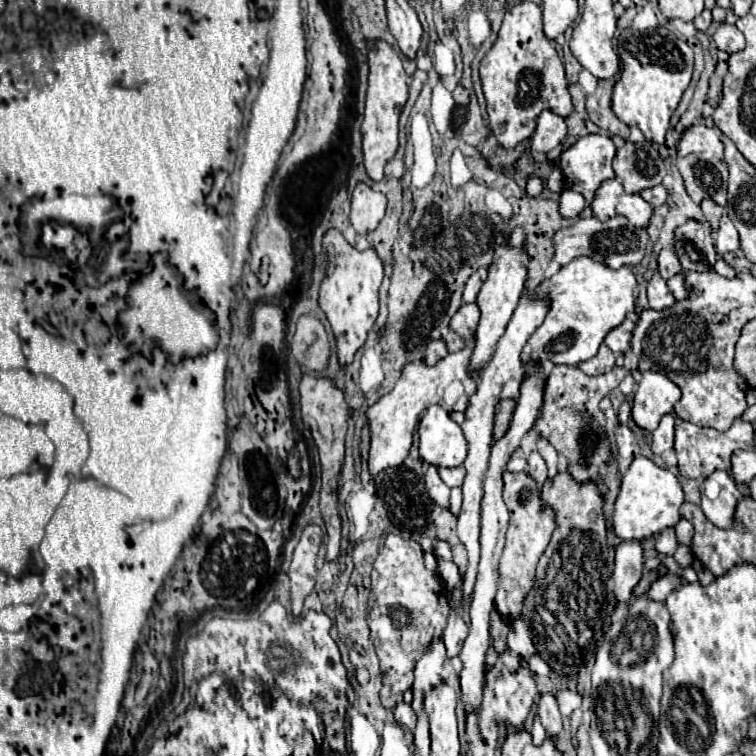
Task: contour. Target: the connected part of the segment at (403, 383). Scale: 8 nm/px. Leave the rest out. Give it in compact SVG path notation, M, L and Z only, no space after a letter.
M474 341L466 343L466 347L458 353L446 355L438 365L428 367L424 361L412 361L402 369L402 377L398 379L396 387L380 397L372 407L368 407L366 417L370 425L370 457L368 457L368 469L372 475L378 475L380 471L388 467L398 467L408 457L408 451L412 447L412 435L418 427L420 415L428 405L442 405L446 411L462 411L466 409L466 401L470 393L476 389L478 377L468 375L468 361L470 353L474 349Z

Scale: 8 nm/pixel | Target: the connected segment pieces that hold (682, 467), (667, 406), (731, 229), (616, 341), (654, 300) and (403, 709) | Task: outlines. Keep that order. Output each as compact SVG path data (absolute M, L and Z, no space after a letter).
M742 419L734 421L734 425L728 431L696 427L688 421L680 421L676 425L674 449L676 449L676 457L678 457L678 471L686 479L708 477L716 469L730 471L730 455L736 449L752 449L752 447L754 447L754 429L750 423L744 423Z
M646 371L638 383L632 405L632 419L638 427L654 431L662 415L672 413L676 401L680 399L680 389L666 375Z
M724 215L720 221L718 237L716 237L716 251L718 251L718 255L724 255L728 251L736 251L738 247L740 247L738 231L736 231L734 223L728 219L728 215Z
M626 317L618 327L614 327L604 343L614 351L614 353L626 353L630 349L630 337L632 337L632 329L634 329L634 323L630 317Z
M656 271L648 281L648 303L652 309L664 309L666 305L674 305L674 295L668 291L666 281Z
M402 703L394 709L394 719L400 723L400 725L406 725L408 729L414 729L416 727L416 713L412 711L410 705Z

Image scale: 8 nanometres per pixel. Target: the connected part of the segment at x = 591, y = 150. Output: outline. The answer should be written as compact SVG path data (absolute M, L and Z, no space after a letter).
M586 135L582 139L578 139L566 151L562 151L560 159L556 161L556 167L564 175L564 183L566 183L564 187L580 193L590 203L592 197L594 197L594 191L598 189L598 185L604 179L614 177L614 169L612 169L614 153L616 153L616 147L614 147L614 143L612 143L612 139L608 135Z

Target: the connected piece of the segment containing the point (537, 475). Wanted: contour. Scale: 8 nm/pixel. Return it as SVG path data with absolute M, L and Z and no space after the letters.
M532 451L532 453L528 455L528 473L538 481L538 485L544 485L544 481L548 479L546 461L540 457L538 451Z

